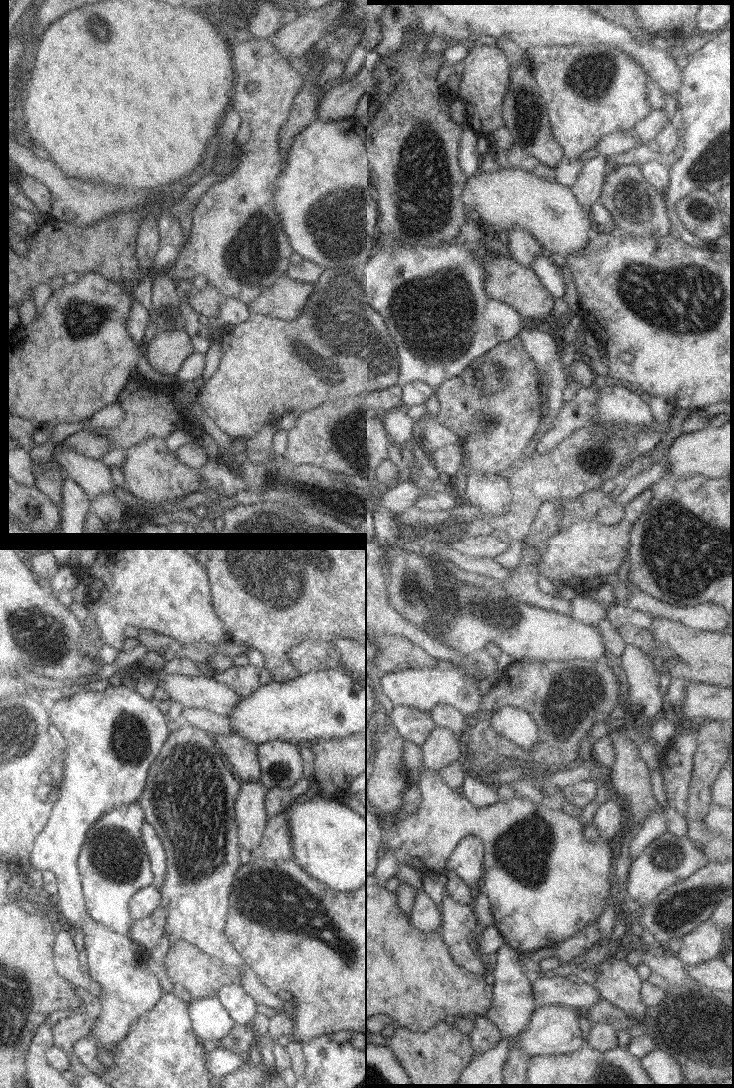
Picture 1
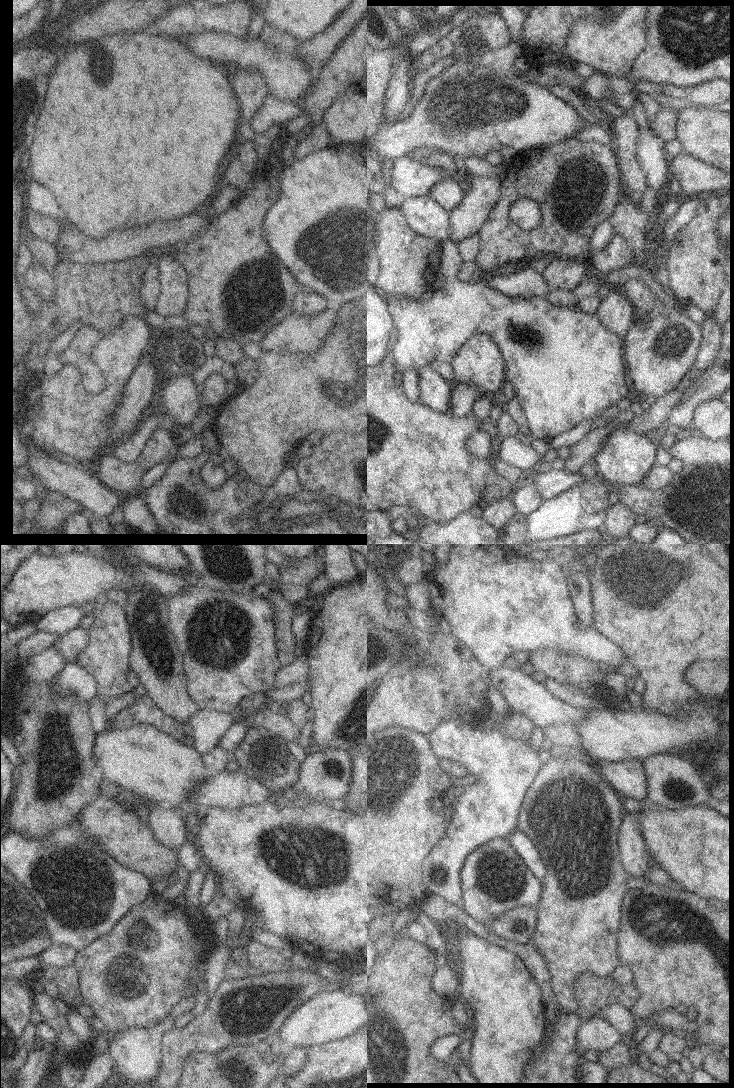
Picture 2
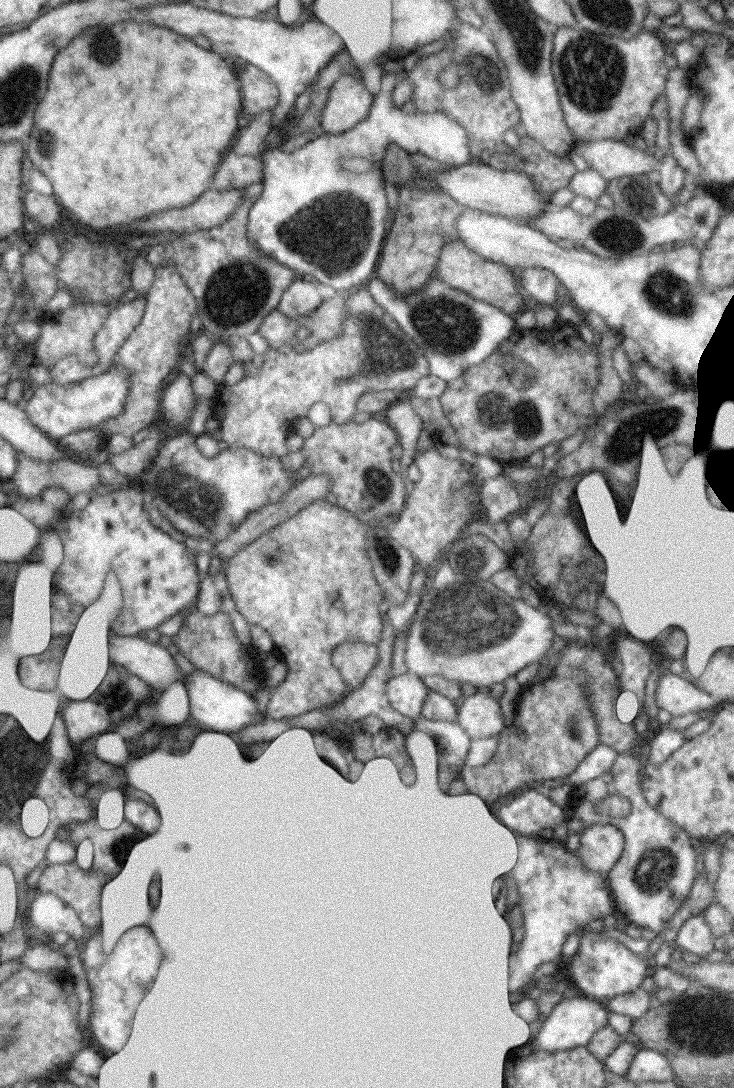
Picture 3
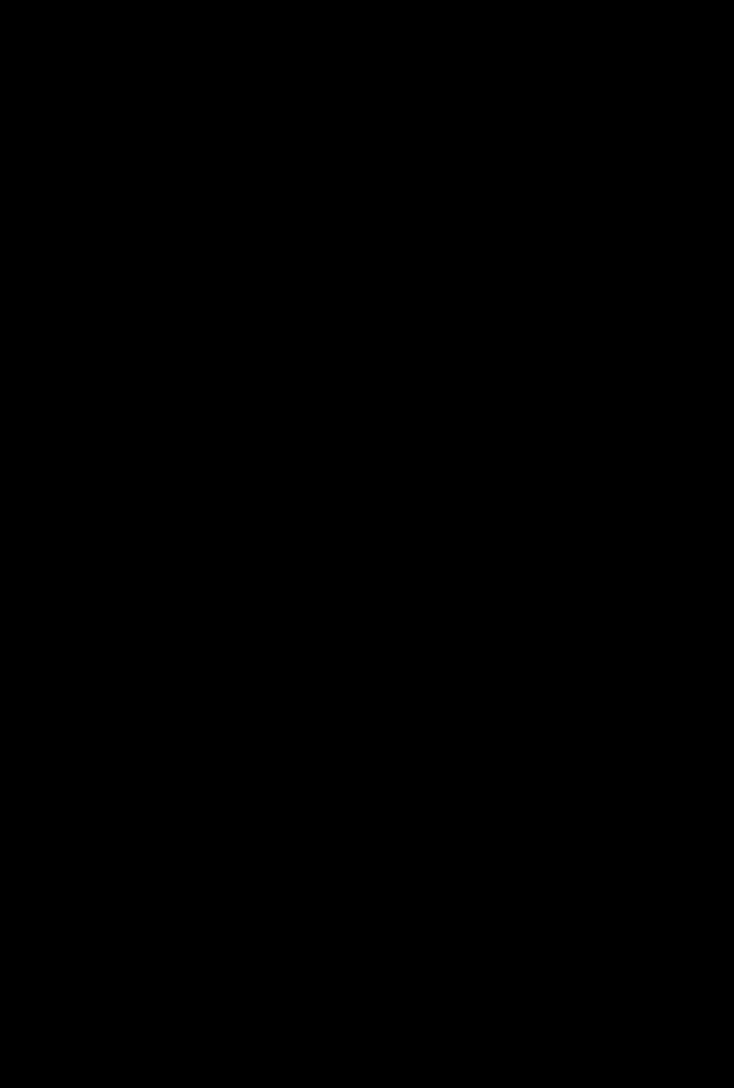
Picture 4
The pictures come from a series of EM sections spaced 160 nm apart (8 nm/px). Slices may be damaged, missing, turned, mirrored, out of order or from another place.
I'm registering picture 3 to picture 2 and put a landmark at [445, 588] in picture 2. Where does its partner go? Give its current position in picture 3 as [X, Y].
[77, 561]

